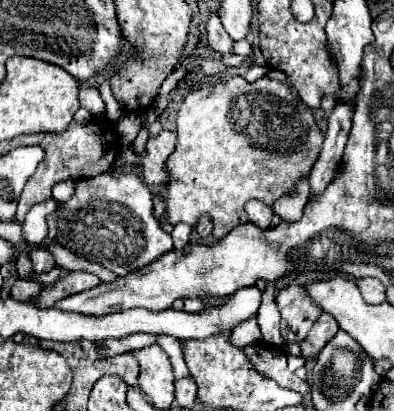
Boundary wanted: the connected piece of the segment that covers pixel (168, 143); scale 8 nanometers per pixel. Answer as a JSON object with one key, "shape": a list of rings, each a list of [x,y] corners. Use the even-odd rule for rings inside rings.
{"shape":[[[161,131],[159,135],[153,135],[147,139],[143,153],[138,155],[131,149],[125,149],[119,154],[118,160],[129,165],[139,165],[147,185],[163,185],[167,181],[165,161],[173,153],[175,143],[177,143],[175,133]]]}

